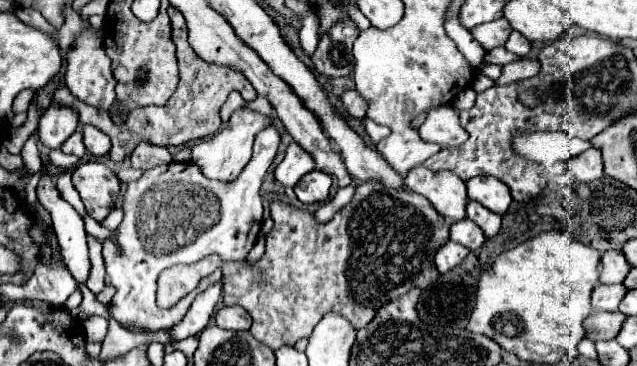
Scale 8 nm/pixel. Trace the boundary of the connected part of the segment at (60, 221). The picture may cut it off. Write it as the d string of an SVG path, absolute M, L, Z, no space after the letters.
M44 165L42 169L42 179L38 185L38 199L52 215L54 231L58 235L58 243L62 247L62 255L70 273L74 275L76 283L86 283L88 273L90 273L90 261L88 261L84 221L72 209L72 205L62 199L60 191L50 181L48 165Z

